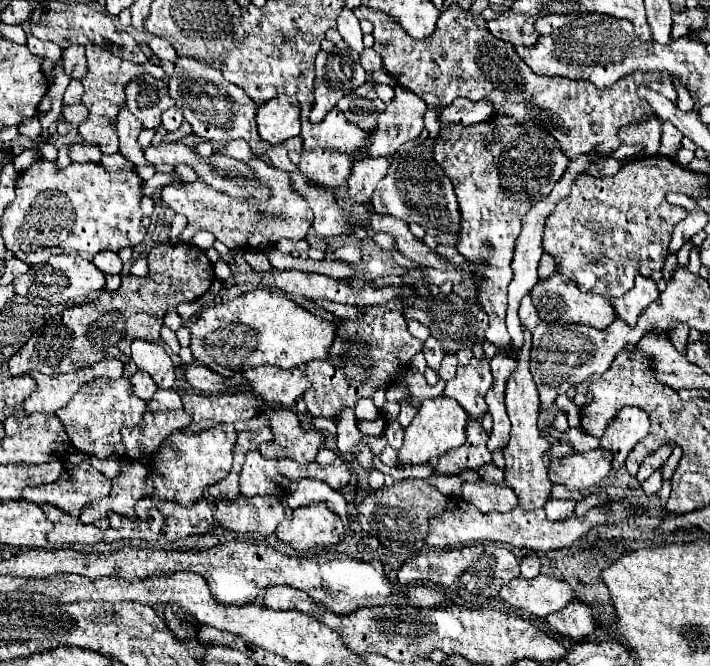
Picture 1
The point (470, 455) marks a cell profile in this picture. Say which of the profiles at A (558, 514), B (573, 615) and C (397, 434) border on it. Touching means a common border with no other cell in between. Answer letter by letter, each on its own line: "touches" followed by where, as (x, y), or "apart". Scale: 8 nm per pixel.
A: apart
B: apart
C: apart

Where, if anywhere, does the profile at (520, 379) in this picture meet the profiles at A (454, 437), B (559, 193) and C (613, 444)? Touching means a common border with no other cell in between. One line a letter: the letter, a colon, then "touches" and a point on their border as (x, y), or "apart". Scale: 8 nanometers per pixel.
A: apart
B: touches (522, 338)
C: apart

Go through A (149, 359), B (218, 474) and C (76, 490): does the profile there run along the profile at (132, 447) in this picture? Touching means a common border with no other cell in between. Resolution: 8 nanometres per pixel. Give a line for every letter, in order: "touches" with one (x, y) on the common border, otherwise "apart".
A: apart
B: touches (167, 437)
C: apart

